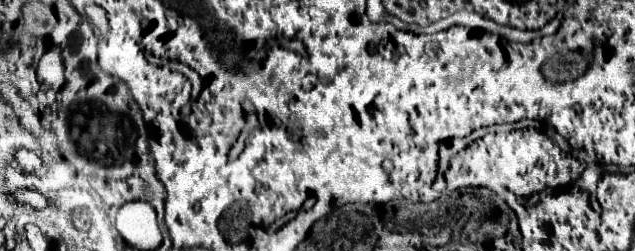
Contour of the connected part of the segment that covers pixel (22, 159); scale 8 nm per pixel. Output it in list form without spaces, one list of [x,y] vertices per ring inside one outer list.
[[[16,150],[16,162],[24,168],[24,170],[36,170],[40,166],[40,158],[30,152],[30,150]]]

